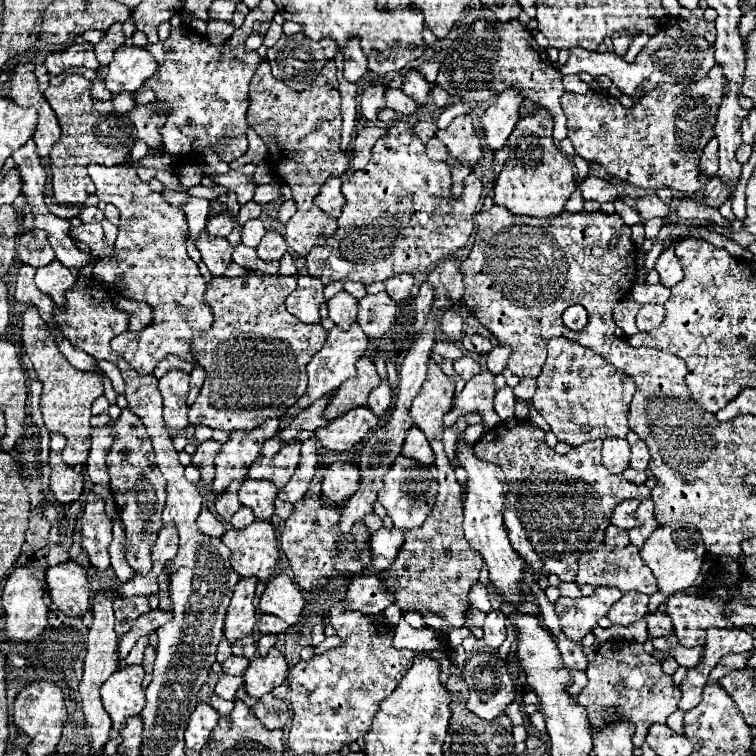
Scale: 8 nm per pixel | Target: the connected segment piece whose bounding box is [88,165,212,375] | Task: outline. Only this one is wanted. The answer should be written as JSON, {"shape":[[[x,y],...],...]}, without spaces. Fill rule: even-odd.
{"shape":[[[98,165],[94,171],[88,171],[88,175],[92,177],[92,181],[96,185],[96,195],[104,203],[110,203],[120,211],[118,239],[114,243],[116,257],[96,261],[92,275],[98,281],[116,281],[118,277],[122,277],[122,295],[126,299],[146,301],[148,305],[154,307],[154,325],[150,325],[148,329],[144,329],[140,333],[130,333],[128,331],[126,335],[114,337],[112,339],[112,349],[118,355],[122,355],[142,375],[152,373],[154,367],[158,365],[158,361],[162,361],[170,353],[174,353],[174,355],[178,355],[178,357],[182,357],[186,361],[196,363],[194,355],[190,353],[192,335],[198,333],[198,331],[208,331],[212,327],[212,309],[204,303],[206,283],[204,283],[204,279],[202,279],[202,275],[198,271],[198,265],[186,253],[188,225],[186,225],[184,211],[180,211],[178,207],[168,205],[160,193],[154,193],[148,187],[148,183],[140,181],[140,177],[136,175],[136,169],[130,167],[130,165],[114,165],[114,167]]]}

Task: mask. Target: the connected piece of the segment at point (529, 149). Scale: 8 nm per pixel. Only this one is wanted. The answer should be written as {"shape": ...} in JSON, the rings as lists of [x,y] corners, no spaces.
{"shape":[[[544,107],[536,109],[516,123],[508,139],[508,161],[504,163],[504,169],[500,171],[494,185],[496,205],[506,207],[514,215],[530,217],[556,217],[564,211],[568,197],[576,189],[576,181],[570,159],[554,143],[552,129],[554,119]]]}

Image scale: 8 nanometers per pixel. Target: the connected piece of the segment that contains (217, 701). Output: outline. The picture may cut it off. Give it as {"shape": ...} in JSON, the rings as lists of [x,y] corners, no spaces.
{"shape":[[[212,695],[210,705],[212,705],[220,715],[228,715],[228,713],[232,713],[232,709],[234,709],[234,701],[224,701],[224,699],[216,697],[216,695]]]}

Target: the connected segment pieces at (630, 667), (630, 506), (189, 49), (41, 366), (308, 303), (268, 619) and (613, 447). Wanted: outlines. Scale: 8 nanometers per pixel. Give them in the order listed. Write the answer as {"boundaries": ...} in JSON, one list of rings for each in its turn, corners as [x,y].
{"boundaries":[[[[606,641],[596,651],[594,661],[588,665],[588,685],[576,697],[576,703],[582,705],[588,713],[590,725],[594,729],[604,727],[606,723],[628,719],[636,725],[634,745],[640,747],[646,739],[650,725],[666,723],[668,715],[678,709],[680,689],[672,685],[672,677],[662,671],[662,665],[656,657],[644,651],[640,643],[630,641]]],[[[626,499],[620,505],[616,505],[614,513],[612,513],[612,525],[622,527],[622,529],[632,529],[638,525],[636,521],[636,509],[638,509],[638,501],[636,499]]],[[[186,25],[170,31],[170,37],[164,41],[164,51],[164,63],[146,81],[146,85],[156,91],[156,101],[166,107],[168,121],[160,129],[164,151],[168,151],[176,163],[200,155],[202,147],[212,147],[226,163],[242,157],[248,147],[248,85],[256,67],[262,63],[258,53],[246,53],[244,45],[234,47],[228,41],[212,45]]],[[[28,307],[22,315],[24,327],[22,327],[22,345],[26,349],[26,355],[30,357],[34,371],[38,373],[38,379],[44,385],[44,393],[40,399],[42,405],[42,419],[48,431],[62,433],[68,443],[62,451],[62,457],[68,465],[84,465],[90,451],[90,407],[92,403],[104,393],[102,377],[98,373],[84,373],[74,369],[66,357],[60,353],[52,329],[42,321],[36,307]]],[[[298,275],[298,287],[288,295],[286,309],[304,323],[320,323],[320,305],[324,299],[324,283],[310,275]]],[[[260,615],[258,629],[260,629],[260,633],[278,635],[278,633],[286,633],[288,623],[286,621],[280,621],[280,617],[276,617],[276,615]]],[[[606,439],[602,461],[610,473],[622,473],[630,465],[630,445],[626,439]]]]}

